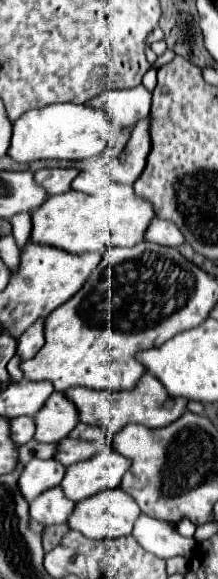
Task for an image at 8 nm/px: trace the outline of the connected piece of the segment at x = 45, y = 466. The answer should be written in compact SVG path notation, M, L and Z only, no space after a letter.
M31 459L21 475L19 475L19 491L25 497L25 501L33 501L37 495L45 493L51 487L57 487L65 477L65 467L59 461L53 459Z

